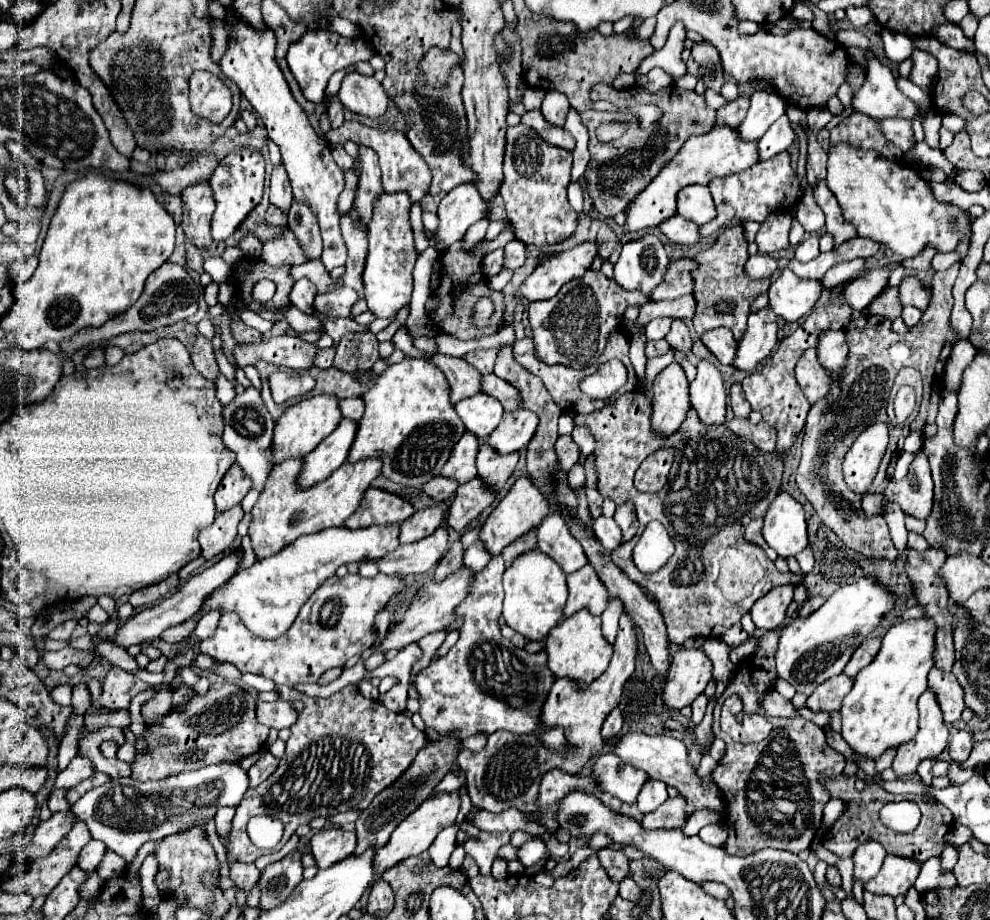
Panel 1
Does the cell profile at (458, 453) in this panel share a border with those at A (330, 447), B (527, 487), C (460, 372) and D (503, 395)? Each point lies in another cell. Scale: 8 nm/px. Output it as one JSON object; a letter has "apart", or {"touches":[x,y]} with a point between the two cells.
{"A":"apart","B":"apart","C":"apart","D":"apart"}

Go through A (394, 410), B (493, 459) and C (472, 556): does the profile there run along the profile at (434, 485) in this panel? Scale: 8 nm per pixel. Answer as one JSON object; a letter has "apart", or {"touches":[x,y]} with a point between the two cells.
{"A":{"touches":[429,480]},"B":"apart","C":"apart"}

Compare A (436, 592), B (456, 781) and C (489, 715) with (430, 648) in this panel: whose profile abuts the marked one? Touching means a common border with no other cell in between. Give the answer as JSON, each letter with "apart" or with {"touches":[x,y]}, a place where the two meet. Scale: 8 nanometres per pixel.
{"A":{"touches":[429,633]},"B":"apart","C":{"touches":[421,671]}}

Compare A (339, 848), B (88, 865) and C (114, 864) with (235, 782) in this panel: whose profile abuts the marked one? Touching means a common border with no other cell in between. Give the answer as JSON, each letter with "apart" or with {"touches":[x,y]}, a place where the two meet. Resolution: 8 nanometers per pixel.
{"A":"apart","B":{"touches":[101,842]},"C":{"touches":[118,854]}}

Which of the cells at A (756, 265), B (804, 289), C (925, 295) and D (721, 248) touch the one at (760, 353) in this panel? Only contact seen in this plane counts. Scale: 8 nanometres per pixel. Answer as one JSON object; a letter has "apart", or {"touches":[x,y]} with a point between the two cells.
{"A":"apart","B":{"touches":[772,312]},"C":"apart","D":{"touches":[745,329]}}

